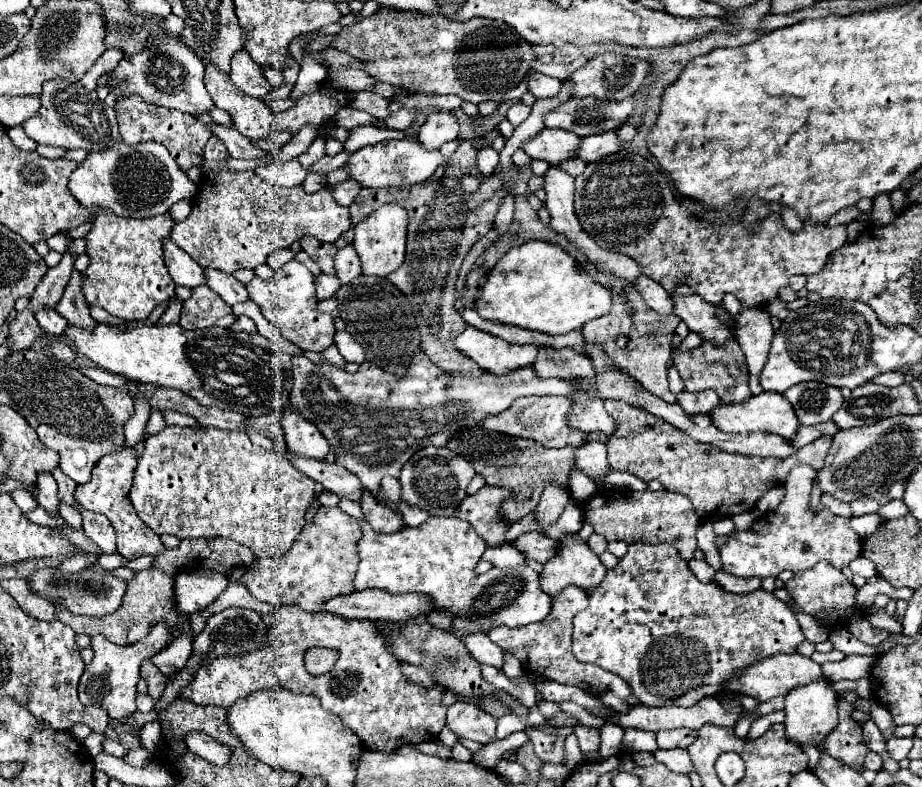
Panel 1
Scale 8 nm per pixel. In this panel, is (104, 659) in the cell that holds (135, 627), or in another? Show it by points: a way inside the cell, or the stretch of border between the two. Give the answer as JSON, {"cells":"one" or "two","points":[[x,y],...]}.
{"cells":"two","points":[[92,638],[103,636],[117,645],[134,645],[136,642],[148,637],[149,631],[155,625],[165,624],[171,630],[172,640]]}

